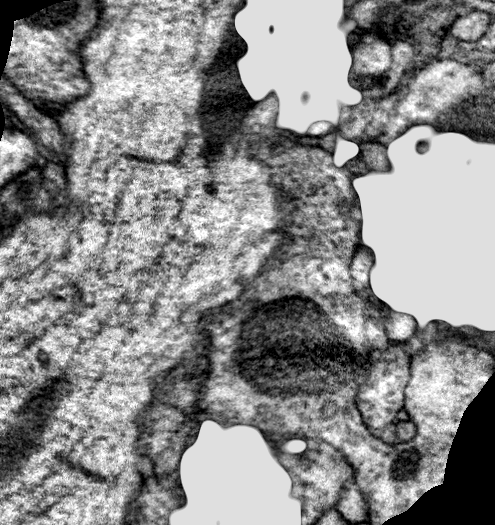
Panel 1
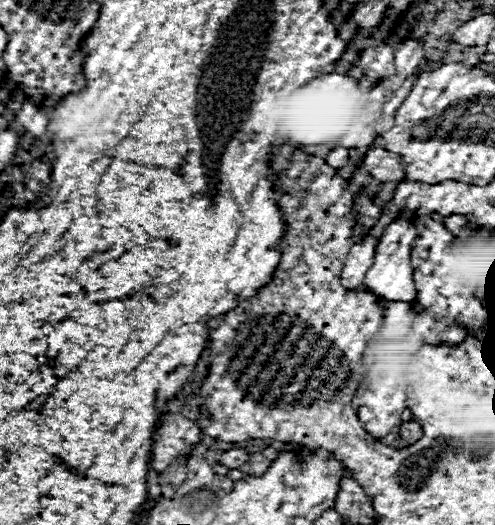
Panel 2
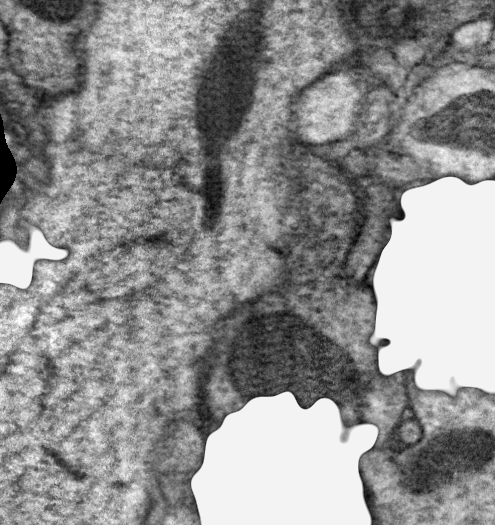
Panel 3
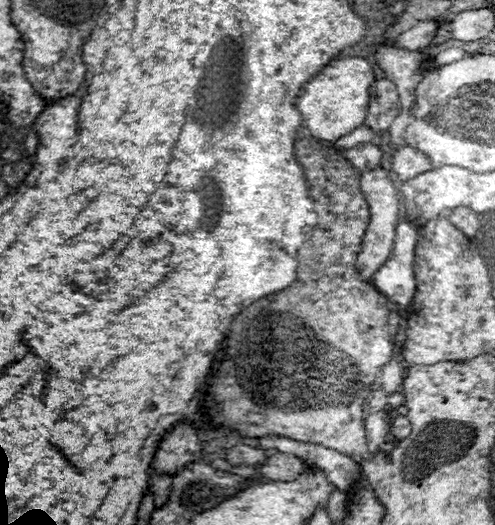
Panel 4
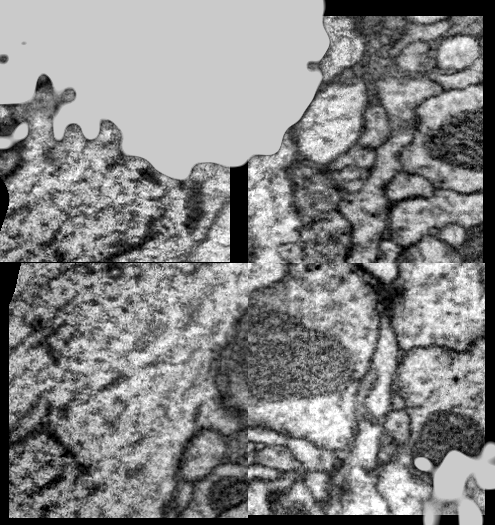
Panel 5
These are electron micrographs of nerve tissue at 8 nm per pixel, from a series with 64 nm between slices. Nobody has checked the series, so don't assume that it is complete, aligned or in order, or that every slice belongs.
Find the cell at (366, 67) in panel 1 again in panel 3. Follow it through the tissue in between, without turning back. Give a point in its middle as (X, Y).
(393, 75)

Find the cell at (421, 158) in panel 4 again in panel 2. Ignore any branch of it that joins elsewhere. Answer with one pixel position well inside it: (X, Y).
(388, 168)

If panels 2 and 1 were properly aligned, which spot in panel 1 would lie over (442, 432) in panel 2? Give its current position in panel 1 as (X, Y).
(434, 430)

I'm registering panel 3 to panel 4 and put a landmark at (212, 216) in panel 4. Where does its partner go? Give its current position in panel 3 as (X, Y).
(213, 216)

